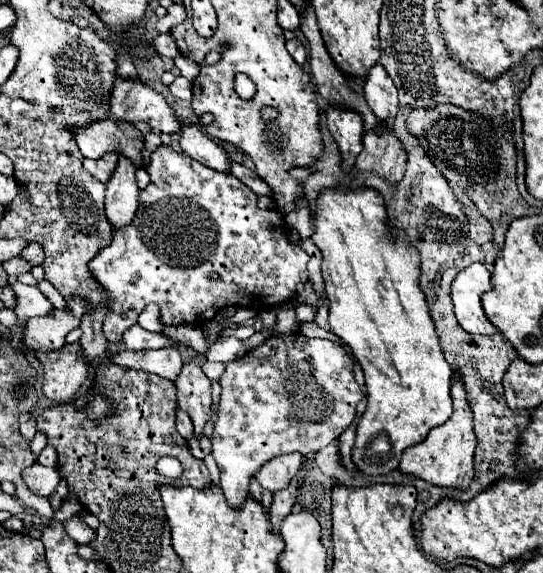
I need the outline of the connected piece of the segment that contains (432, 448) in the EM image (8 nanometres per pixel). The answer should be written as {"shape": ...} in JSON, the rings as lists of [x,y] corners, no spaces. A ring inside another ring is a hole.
{"shape":[[[461,376],[453,378],[451,398],[453,398],[453,416],[445,424],[433,428],[423,442],[407,448],[403,452],[399,468],[407,474],[415,474],[437,486],[467,488],[473,478],[475,432],[473,432],[473,414],[471,414],[471,408],[467,406],[467,392],[465,392],[465,384]]]}

